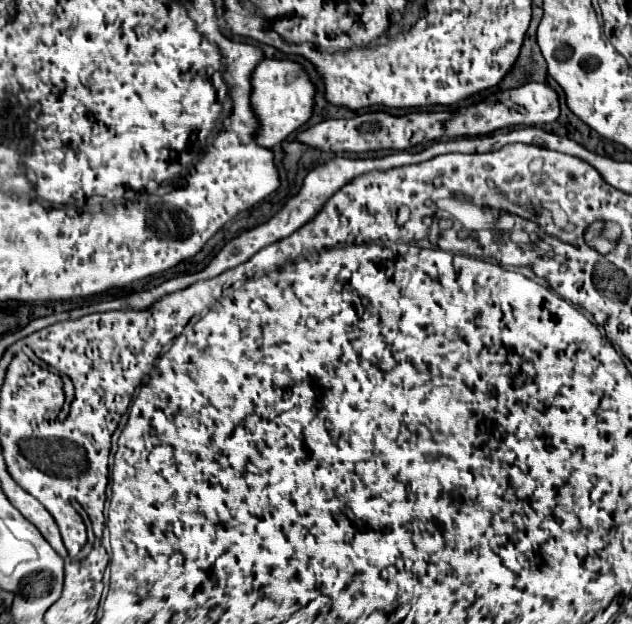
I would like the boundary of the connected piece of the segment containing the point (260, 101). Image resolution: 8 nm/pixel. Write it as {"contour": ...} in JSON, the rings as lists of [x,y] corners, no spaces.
{"contour":[[[265,59],[253,71],[251,83],[253,83],[251,105],[261,123],[261,129],[257,133],[257,143],[261,143],[263,147],[279,145],[311,119],[317,87],[309,79],[301,63],[291,59]]]}

